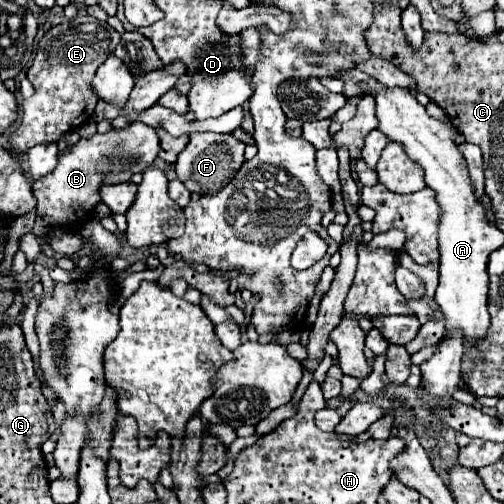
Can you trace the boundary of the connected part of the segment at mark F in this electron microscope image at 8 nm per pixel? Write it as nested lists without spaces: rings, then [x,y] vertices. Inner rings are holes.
[[[195,132],[191,134],[191,142],[179,154],[175,162],[177,178],[185,184],[193,194],[217,194],[223,186],[227,186],[235,172],[241,168],[245,144],[233,138],[233,134],[213,134],[213,132]]]

